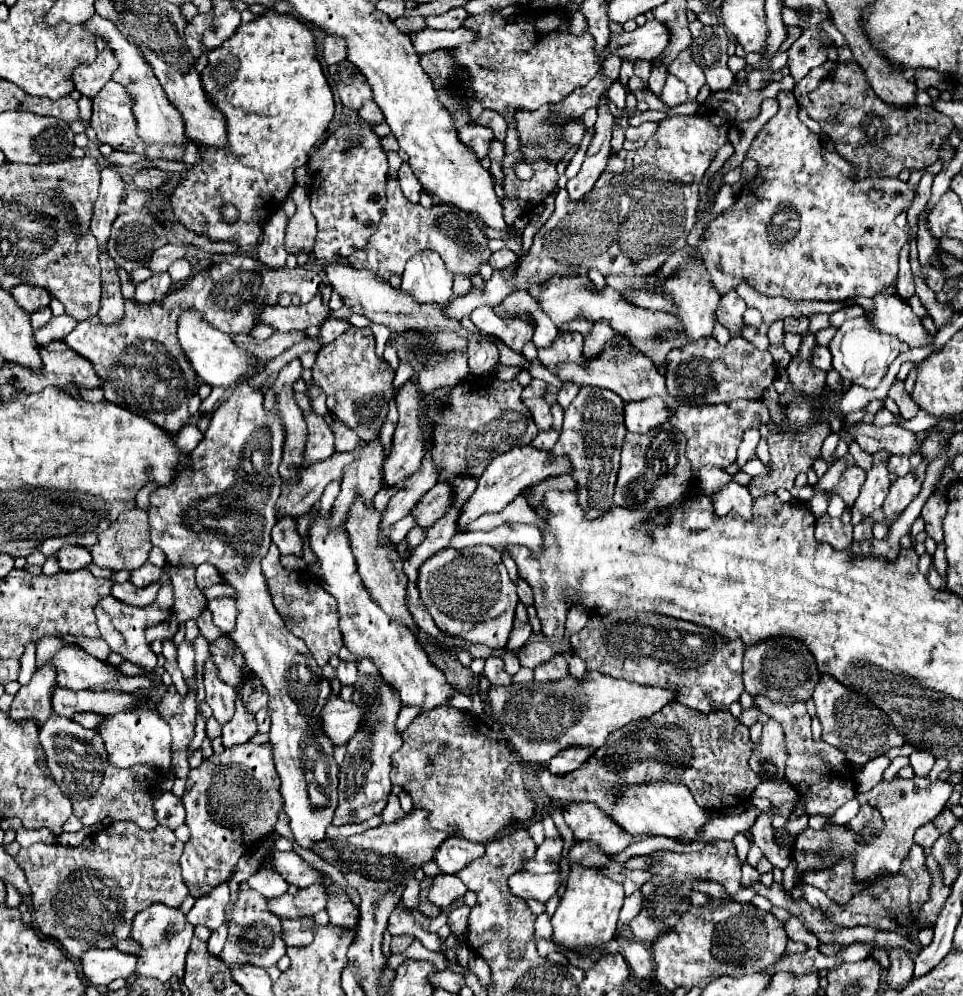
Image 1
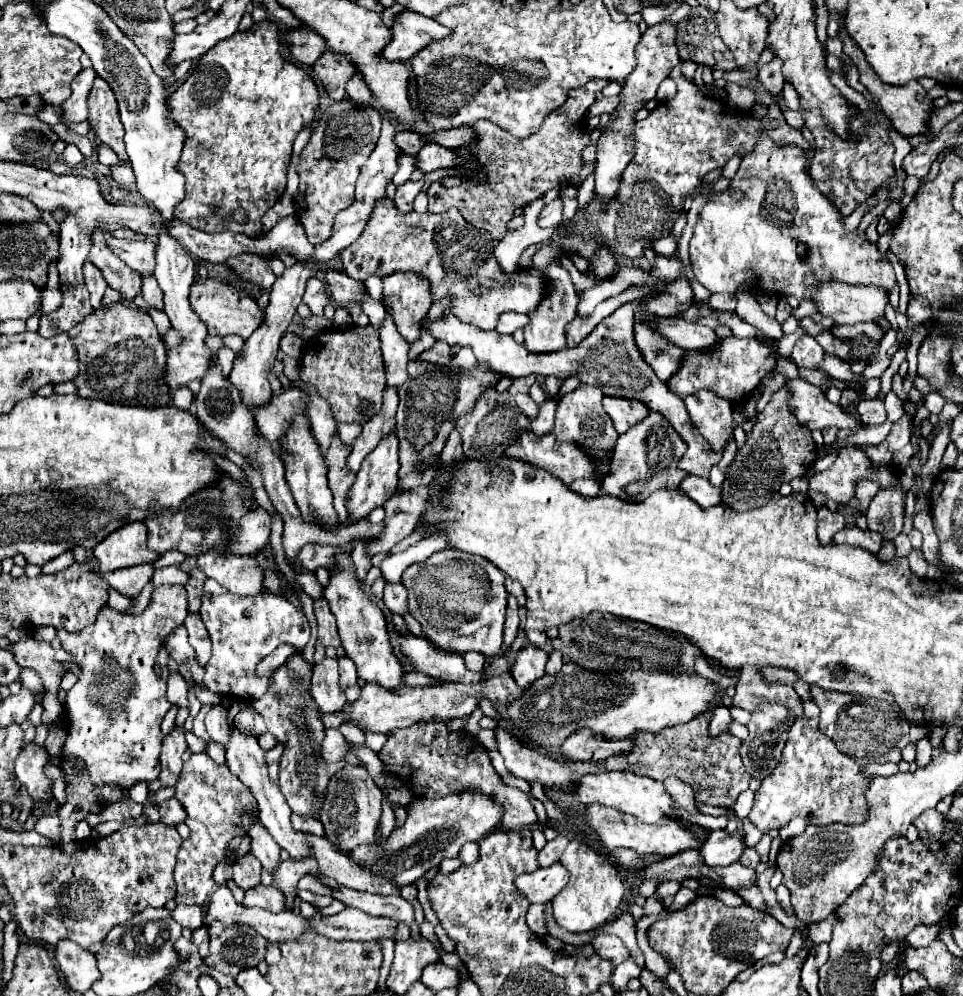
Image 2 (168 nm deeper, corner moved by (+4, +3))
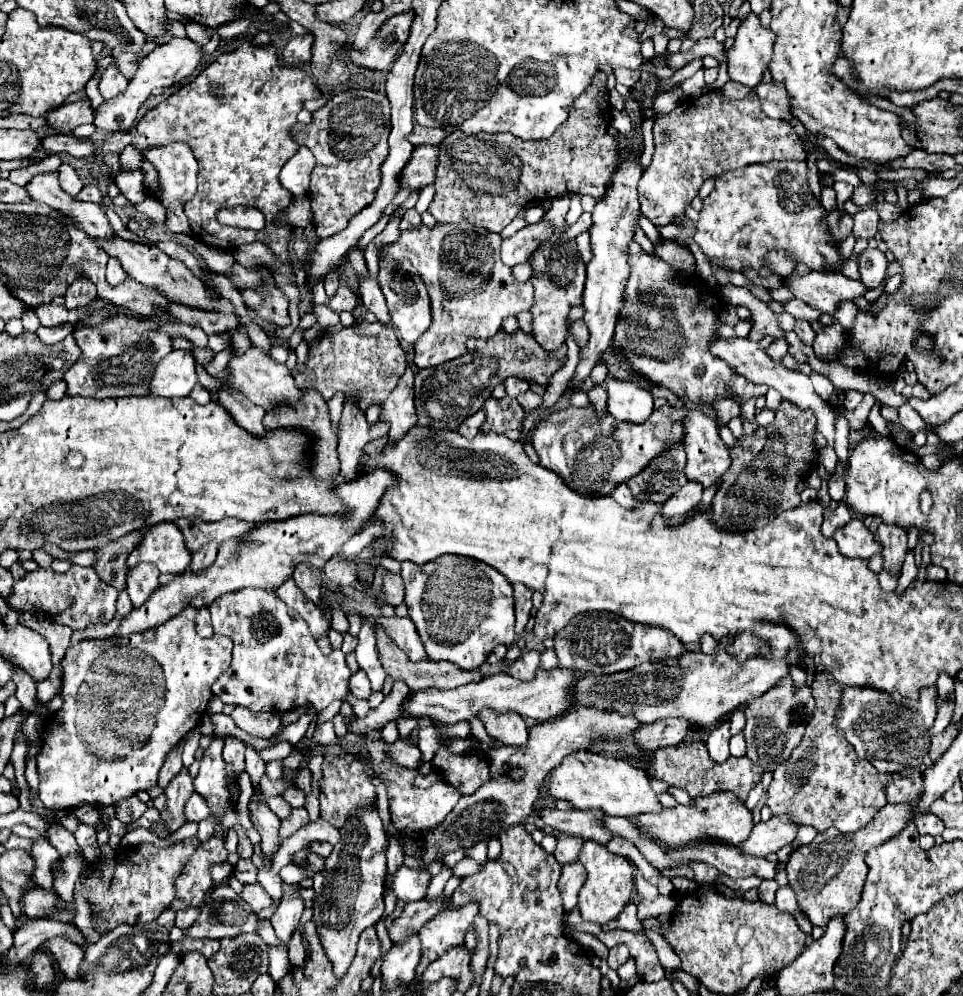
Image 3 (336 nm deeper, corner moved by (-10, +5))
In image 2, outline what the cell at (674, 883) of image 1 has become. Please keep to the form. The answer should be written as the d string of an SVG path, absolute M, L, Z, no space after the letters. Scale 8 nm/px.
M716 830L708 836L700 852L704 856L704 862L710 866L730 866L738 862L744 848L746 846L740 832L728 834L726 830Z

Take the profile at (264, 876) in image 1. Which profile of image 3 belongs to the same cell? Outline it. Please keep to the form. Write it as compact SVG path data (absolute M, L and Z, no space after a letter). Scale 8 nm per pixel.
M240 858L234 866L234 876L244 884L254 884L258 882L258 868L250 858Z

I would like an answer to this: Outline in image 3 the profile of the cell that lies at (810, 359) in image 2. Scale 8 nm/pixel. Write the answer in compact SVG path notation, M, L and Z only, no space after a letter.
M800 320L800 322L796 324L794 332L798 334L798 338L800 338L800 340L802 340L804 344L808 344L808 346L812 346L812 344L814 344L814 338L816 338L816 332L812 330L812 326L810 326L808 322Z

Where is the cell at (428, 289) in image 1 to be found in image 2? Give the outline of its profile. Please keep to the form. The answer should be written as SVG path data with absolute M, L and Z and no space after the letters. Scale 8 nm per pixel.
M396 272L382 278L382 304L390 308L396 330L408 343L418 338L418 326L432 306L428 280L414 272Z

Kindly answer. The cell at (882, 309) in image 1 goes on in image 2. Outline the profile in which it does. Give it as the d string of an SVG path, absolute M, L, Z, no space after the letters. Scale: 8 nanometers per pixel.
M836 280L822 282L810 298L818 312L836 324L872 322L884 314L888 294L880 286L848 286Z

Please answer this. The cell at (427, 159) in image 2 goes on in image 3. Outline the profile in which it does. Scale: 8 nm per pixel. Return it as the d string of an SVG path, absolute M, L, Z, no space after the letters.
M416 146L410 164L406 164L406 172L402 172L402 188L424 188L434 182L434 174L438 168L438 146Z

